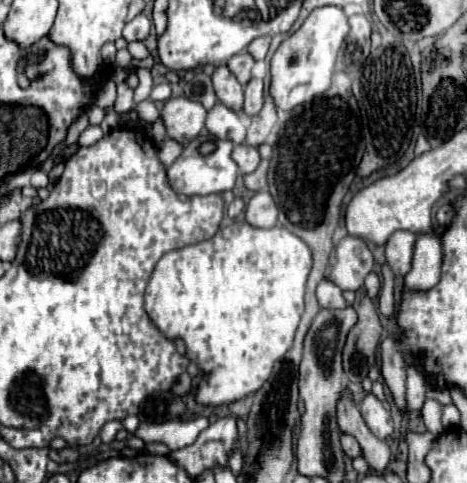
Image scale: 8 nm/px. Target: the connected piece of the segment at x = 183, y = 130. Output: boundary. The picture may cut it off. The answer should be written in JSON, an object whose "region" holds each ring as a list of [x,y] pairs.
{"region":[[[172,97],[164,103],[160,117],[166,127],[166,135],[178,143],[184,143],[184,139],[190,141],[202,131],[206,111],[196,101],[184,97]]]}

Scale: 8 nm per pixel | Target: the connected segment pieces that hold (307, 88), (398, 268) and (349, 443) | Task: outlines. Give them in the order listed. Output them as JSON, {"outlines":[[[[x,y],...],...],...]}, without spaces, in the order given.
{"outlines":[[[[320,7],[312,11],[302,27],[290,33],[270,59],[270,95],[280,111],[292,111],[298,105],[310,103],[330,87],[338,49],[348,35],[348,19],[340,7]]],[[[396,231],[386,243],[386,261],[396,277],[404,277],[412,267],[412,251],[416,243],[416,233]]],[[[342,433],[340,435],[340,441],[342,441],[342,449],[344,449],[344,453],[350,457],[350,459],[354,459],[354,457],[358,457],[360,455],[360,445],[358,445],[358,441],[352,437],[352,435],[348,435],[348,433]]]]}

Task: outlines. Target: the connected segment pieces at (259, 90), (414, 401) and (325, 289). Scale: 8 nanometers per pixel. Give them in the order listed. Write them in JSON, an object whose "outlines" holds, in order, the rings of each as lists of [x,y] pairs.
{"outlines":[[[[250,79],[250,83],[244,89],[244,113],[256,115],[264,103],[264,85],[262,79]]],[[[408,367],[408,383],[406,383],[408,391],[406,391],[406,399],[408,399],[408,409],[410,411],[420,411],[426,397],[426,385],[424,385],[424,377],[414,369],[414,367]]],[[[326,279],[320,283],[320,287],[316,291],[316,297],[318,297],[318,303],[320,303],[322,309],[344,309],[346,307],[342,291]]]]}

